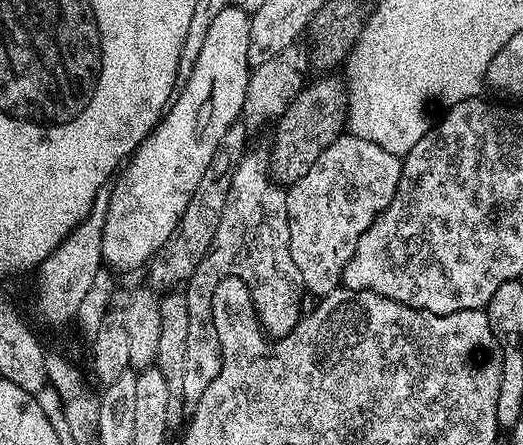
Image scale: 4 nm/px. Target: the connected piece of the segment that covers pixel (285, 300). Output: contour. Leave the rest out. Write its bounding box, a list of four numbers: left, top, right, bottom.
[184,147,304,394]

